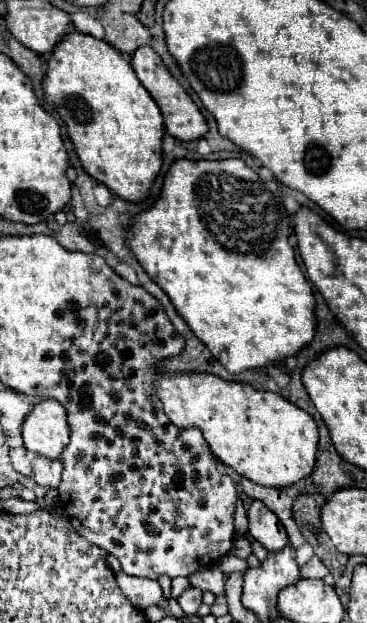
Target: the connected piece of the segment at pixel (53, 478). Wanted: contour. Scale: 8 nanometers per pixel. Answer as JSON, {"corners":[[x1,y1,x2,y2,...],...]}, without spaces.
{"corners":[[37,455,33,461,33,479,41,487,57,487,61,481,63,465,59,459,45,459,43,455]]}

